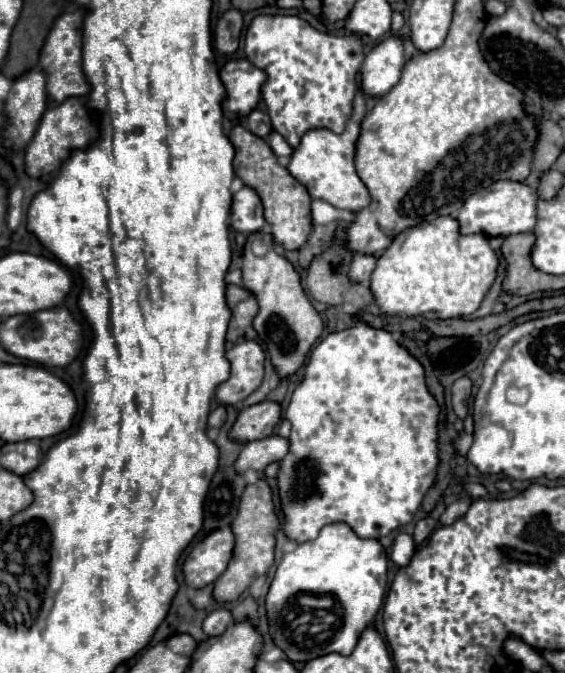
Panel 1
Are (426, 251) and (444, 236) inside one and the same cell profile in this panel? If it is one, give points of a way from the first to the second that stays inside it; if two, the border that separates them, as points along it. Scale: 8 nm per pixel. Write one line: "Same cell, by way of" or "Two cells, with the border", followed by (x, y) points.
Same cell, by way of (440, 250)

